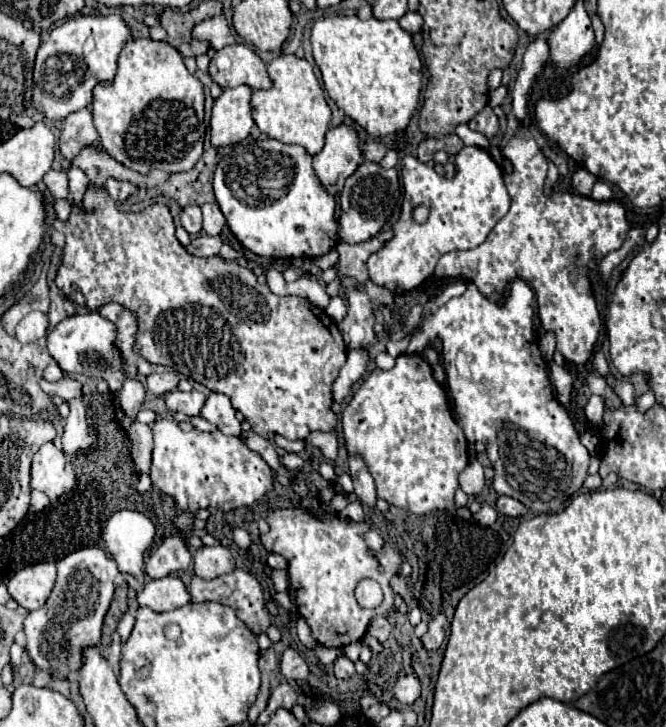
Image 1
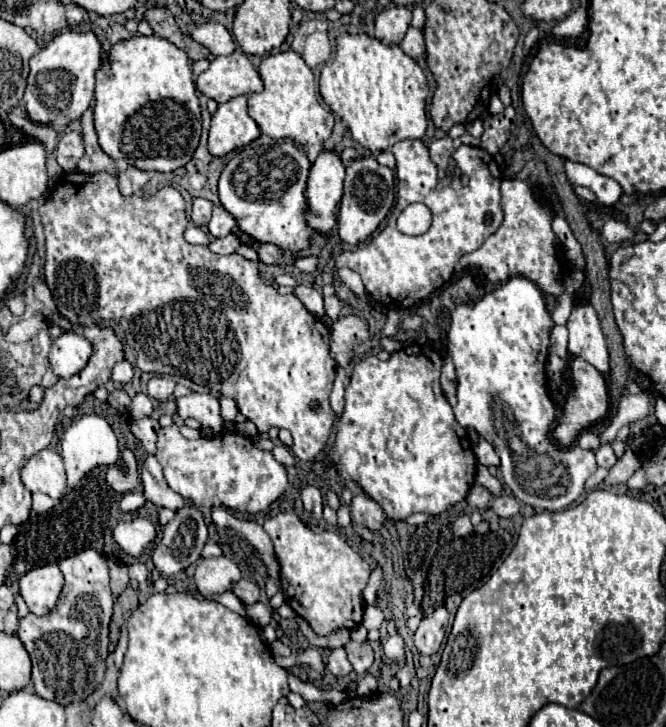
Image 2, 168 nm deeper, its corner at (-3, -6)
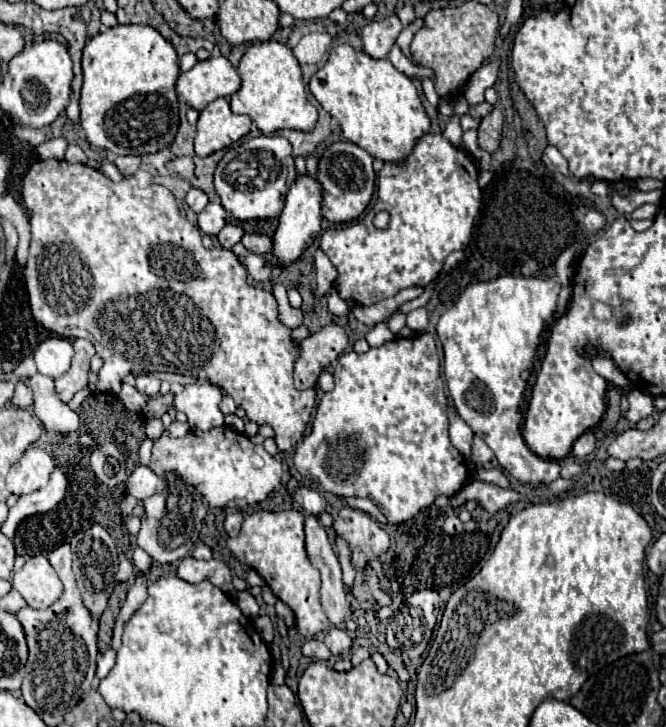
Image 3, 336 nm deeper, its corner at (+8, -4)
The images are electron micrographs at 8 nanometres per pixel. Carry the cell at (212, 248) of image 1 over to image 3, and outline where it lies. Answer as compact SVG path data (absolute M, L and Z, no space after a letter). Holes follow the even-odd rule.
M227 224L219 234L217 234L217 240L223 248L233 248L235 244L239 244L243 238L243 230L239 226L231 226Z

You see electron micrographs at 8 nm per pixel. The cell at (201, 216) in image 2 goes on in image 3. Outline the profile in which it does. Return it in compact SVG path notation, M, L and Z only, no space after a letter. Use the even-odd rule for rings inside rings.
M191 188L191 190L187 192L187 196L185 196L185 202L187 202L187 206L189 206L195 214L199 214L199 212L207 206L209 198L207 198L205 192L201 192L201 190L197 190L197 188Z

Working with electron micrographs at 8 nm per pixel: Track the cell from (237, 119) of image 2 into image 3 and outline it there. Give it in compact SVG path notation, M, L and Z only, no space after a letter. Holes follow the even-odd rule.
M225 98L211 102L199 116L197 136L195 136L195 154L209 156L231 142L237 142L241 136L249 134L251 120L249 116L233 114Z

